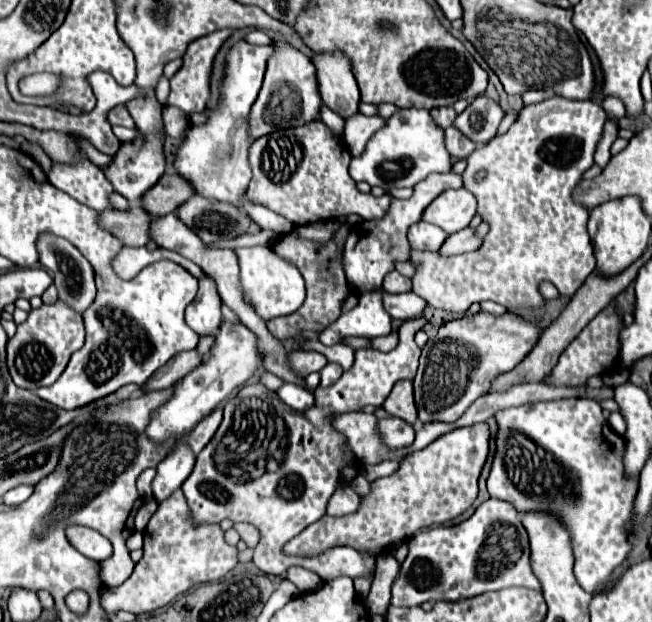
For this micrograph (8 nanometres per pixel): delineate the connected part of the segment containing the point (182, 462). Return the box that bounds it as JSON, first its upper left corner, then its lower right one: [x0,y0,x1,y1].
[152,443,196,503]

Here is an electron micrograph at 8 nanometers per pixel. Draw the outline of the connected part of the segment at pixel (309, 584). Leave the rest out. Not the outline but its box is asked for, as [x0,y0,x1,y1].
[286,567,322,593]

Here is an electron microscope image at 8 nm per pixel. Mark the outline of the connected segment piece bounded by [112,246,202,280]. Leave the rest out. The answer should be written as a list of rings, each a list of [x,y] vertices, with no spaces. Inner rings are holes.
[[[125,246],[113,259],[112,267],[121,279],[130,280],[132,277],[136,277],[146,265],[150,265],[154,261],[162,261],[162,259],[168,259],[168,261],[174,261],[174,263],[182,265],[194,277],[200,277],[202,275],[202,269],[196,263],[192,263],[190,259],[186,259],[186,257],[182,257],[178,253],[164,251],[160,247],[156,251],[148,251],[146,247]]]

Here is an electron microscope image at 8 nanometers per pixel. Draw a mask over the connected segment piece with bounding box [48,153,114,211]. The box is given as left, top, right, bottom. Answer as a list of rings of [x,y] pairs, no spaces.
[[[82,153],[82,161],[76,165],[60,165],[54,163],[48,173],[48,181],[72,195],[76,201],[102,211],[110,207],[108,195],[114,191],[112,183],[104,177],[100,167],[92,165],[92,161]]]

